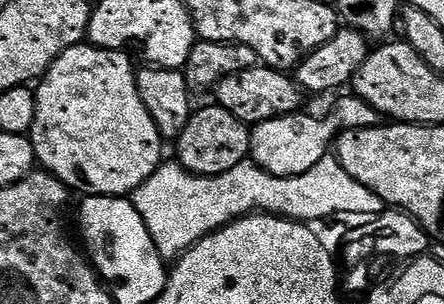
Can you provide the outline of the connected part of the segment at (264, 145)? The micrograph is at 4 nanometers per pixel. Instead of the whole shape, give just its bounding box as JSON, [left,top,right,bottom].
[250,93,381,177]

